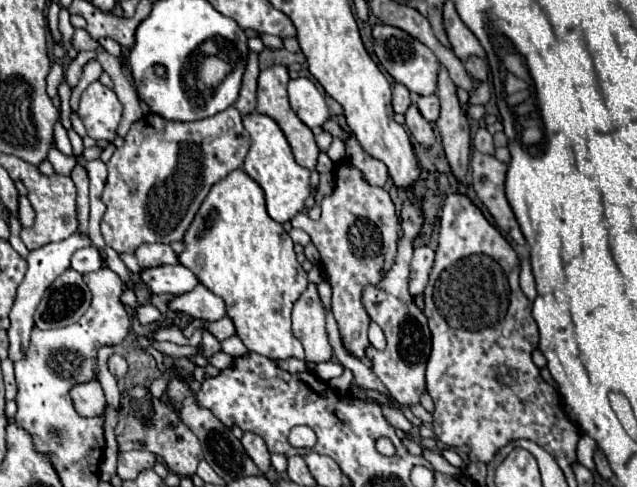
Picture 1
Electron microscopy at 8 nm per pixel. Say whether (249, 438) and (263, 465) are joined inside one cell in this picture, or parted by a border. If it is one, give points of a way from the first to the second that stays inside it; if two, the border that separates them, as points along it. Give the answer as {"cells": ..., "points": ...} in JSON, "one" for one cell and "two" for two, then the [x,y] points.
{"cells":"one","points":[[249,446]]}

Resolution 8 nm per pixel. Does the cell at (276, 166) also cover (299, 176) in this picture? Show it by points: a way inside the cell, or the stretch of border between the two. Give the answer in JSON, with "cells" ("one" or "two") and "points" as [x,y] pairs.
{"cells":"one","points":[[288,162]]}

